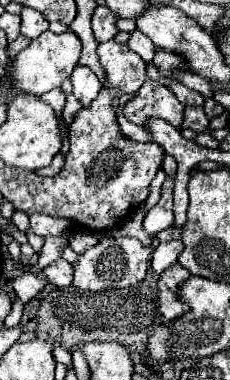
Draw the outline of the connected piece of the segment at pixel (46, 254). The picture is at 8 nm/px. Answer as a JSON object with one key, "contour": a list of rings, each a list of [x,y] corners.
{"contour":[[[47,236],[47,238],[45,238],[45,244],[43,244],[43,250],[39,252],[39,262],[37,262],[37,266],[29,266],[27,272],[37,274],[37,272],[41,272],[45,266],[49,266],[51,262],[59,260],[63,246],[69,246],[67,236]]]}

